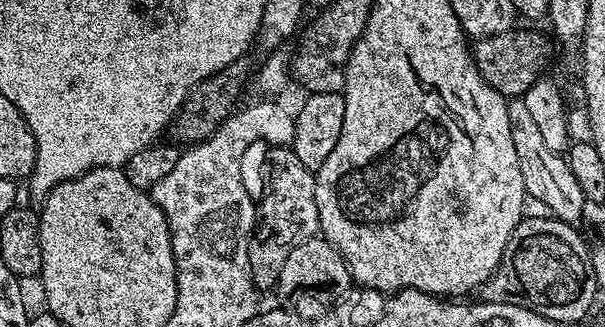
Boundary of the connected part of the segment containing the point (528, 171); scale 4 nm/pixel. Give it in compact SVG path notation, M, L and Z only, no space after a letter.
M511 99L508 106L513 149L516 150L527 195L545 203L555 219L564 221L566 224L579 225L586 201L565 157L561 153L549 150L545 145L540 130L537 129L537 123L533 121L532 114L529 113L525 99Z

